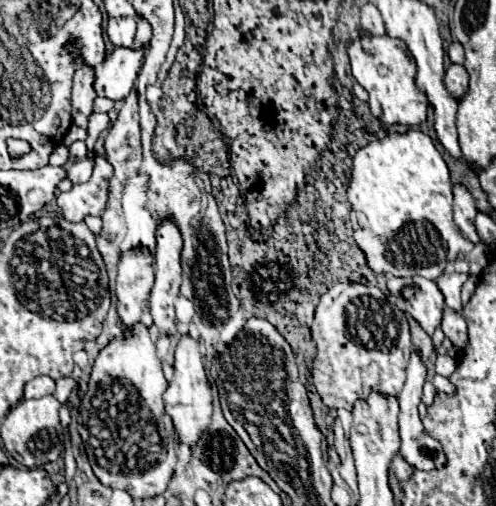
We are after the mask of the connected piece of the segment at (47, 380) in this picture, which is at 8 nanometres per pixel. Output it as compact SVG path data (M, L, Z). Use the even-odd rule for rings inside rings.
M35 377L33 381L29 381L25 385L25 399L33 399L33 397L43 397L43 395L51 395L55 391L55 381L51 377Z

